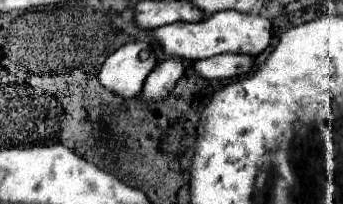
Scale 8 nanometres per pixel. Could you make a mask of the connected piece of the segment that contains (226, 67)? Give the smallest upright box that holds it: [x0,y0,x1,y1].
[195,53,253,79]

